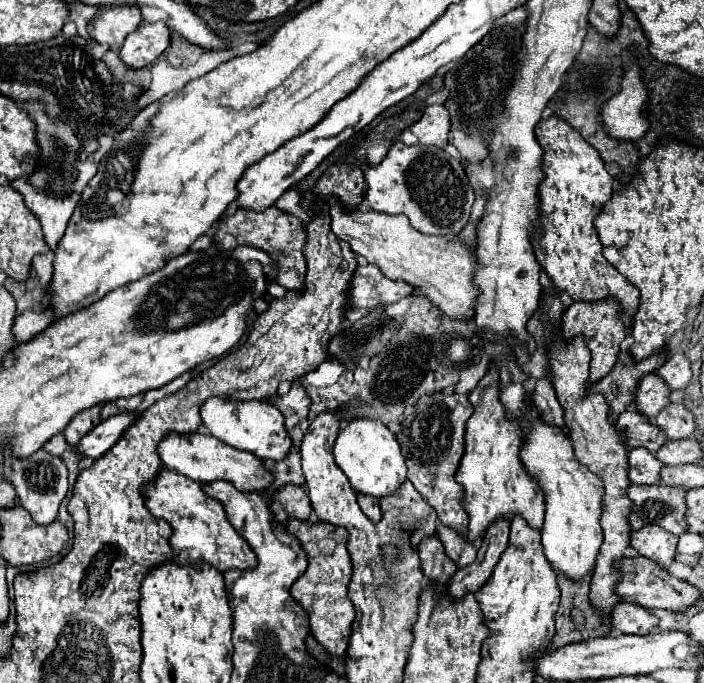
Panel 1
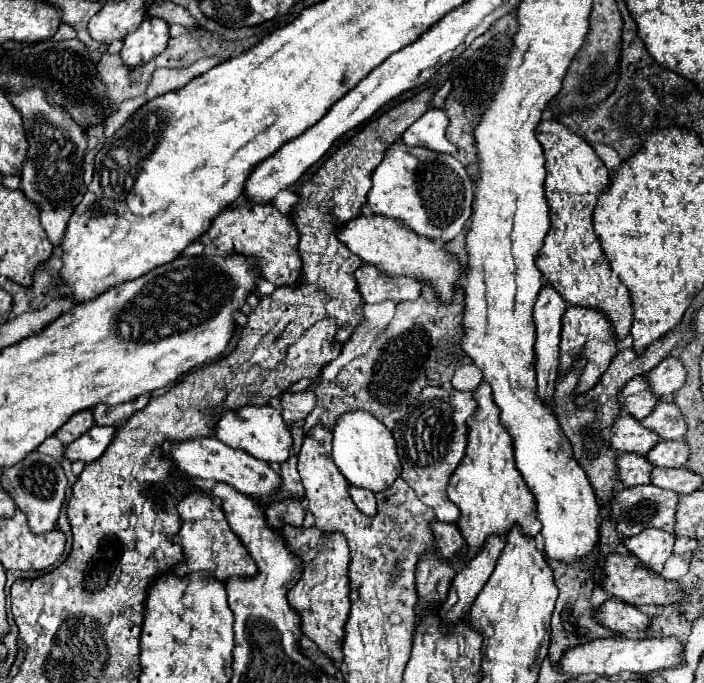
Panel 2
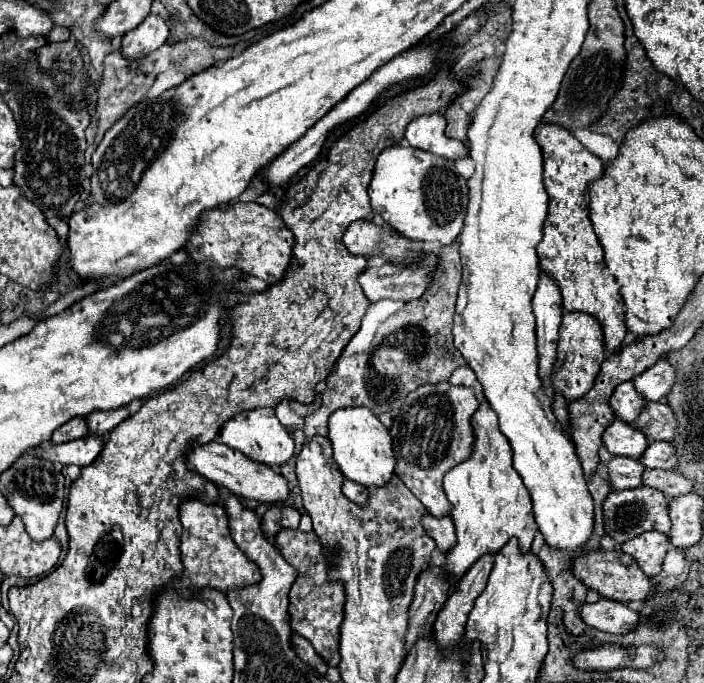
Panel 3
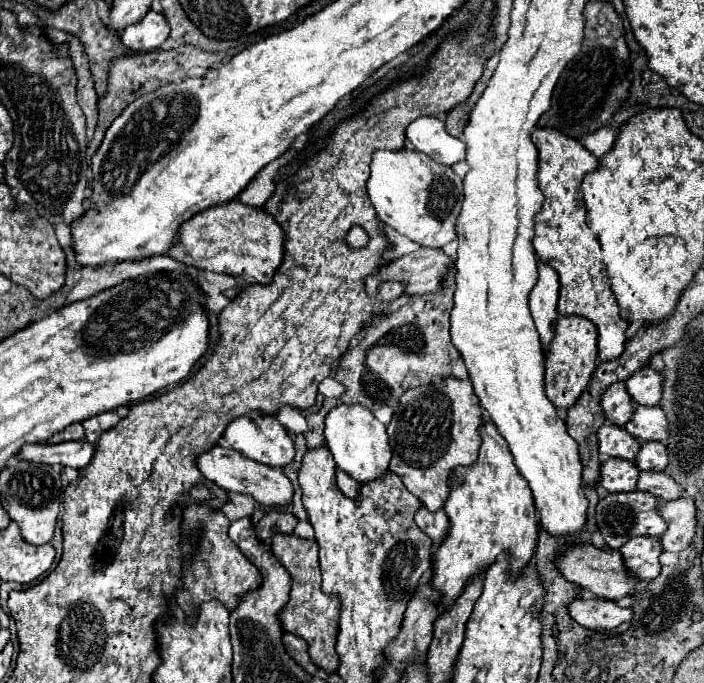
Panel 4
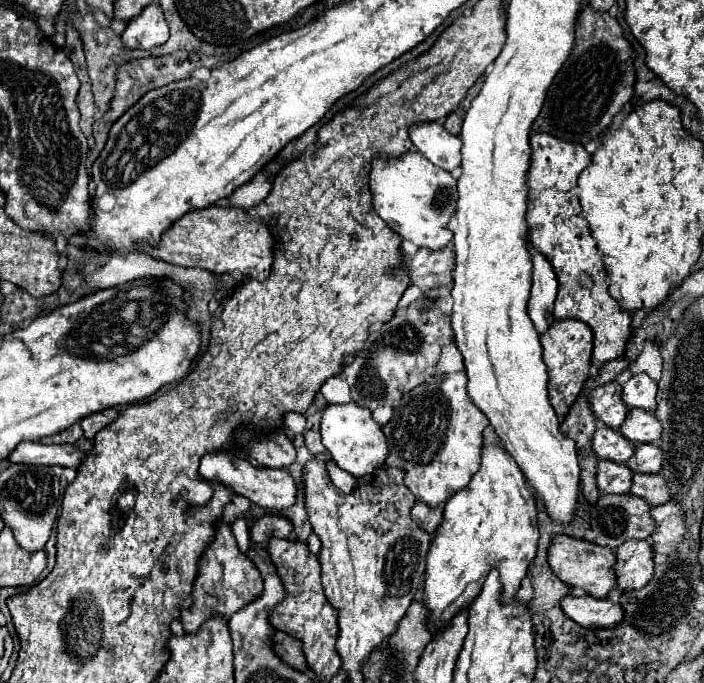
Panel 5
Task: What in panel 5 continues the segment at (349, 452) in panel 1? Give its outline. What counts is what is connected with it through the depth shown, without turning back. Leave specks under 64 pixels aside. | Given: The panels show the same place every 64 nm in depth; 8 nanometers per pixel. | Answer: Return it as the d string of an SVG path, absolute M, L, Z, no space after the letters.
M354 402L330 404L322 414L320 432L322 432L322 444L330 452L332 460L340 466L340 468L336 468L336 464L332 464L332 462L328 464L330 480L344 494L350 494L358 486L356 478L364 478L364 476L374 474L378 468L384 466L384 462L388 458L388 444L386 444L386 436L382 432L382 426L372 418L370 410L360 404L354 404Z

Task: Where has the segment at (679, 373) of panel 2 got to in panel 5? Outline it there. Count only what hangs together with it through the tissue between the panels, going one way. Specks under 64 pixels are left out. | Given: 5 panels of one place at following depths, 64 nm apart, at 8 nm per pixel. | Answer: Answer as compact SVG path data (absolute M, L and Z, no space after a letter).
M644 372L634 374L624 386L622 396L628 408L644 408L644 410L656 410L656 392L658 384Z

